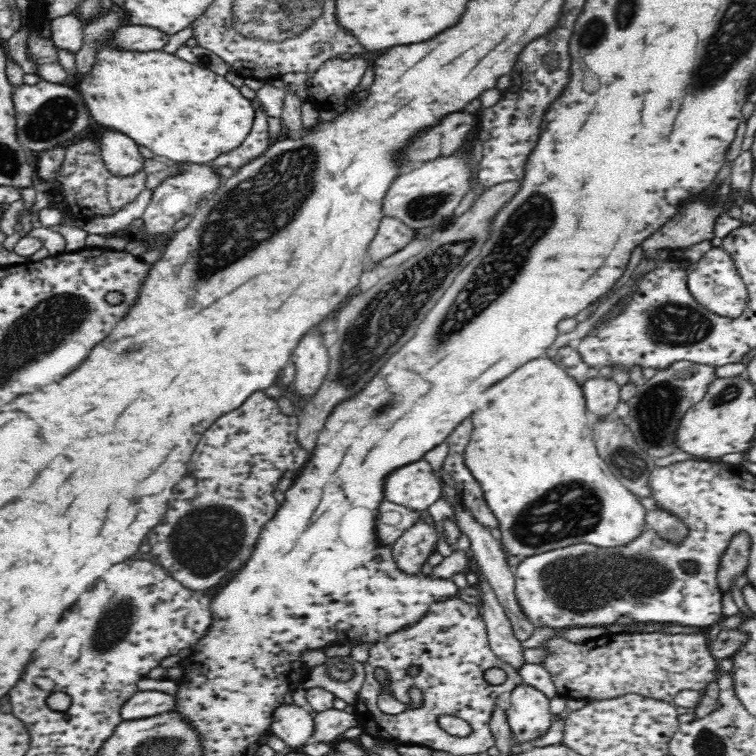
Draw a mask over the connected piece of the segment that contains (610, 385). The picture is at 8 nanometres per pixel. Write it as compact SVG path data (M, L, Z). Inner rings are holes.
M592 377L582 386L587 408L600 417L606 416L620 402L621 386L612 377Z

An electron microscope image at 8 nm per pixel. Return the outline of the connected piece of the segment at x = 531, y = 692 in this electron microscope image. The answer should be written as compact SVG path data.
M520 684L511 691L510 706L505 710L513 741L538 738L548 732L551 699L542 690Z

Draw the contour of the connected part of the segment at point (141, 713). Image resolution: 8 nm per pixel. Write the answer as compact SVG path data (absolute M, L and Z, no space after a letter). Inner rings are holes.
M136 692L122 708L122 721L139 720L159 716L172 710L172 696L162 692Z

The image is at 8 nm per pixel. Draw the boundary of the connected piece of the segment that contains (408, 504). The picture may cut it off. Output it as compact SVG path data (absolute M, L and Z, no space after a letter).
M426 459L394 470L385 481L385 500L412 510L426 510L442 496L439 474Z

